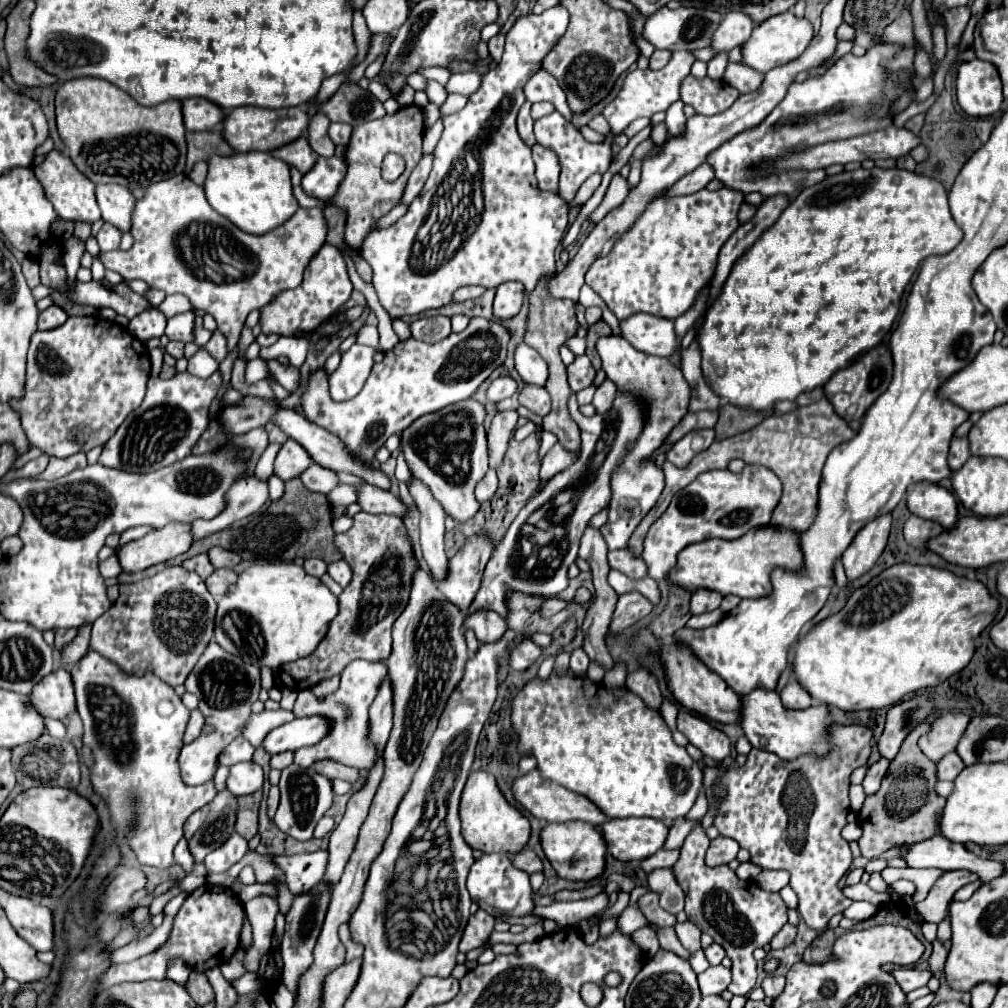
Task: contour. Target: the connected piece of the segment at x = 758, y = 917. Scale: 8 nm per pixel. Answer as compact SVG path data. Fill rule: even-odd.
M695 827L687 835L672 871L685 893L685 913L689 915L689 921L693 921L697 927L701 925L701 929L711 935L715 943L725 947L727 957L733 961L733 981L729 985L729 991L733 995L747 995L757 981L753 951L757 947L765 947L771 937L787 923L787 907L779 893L767 893L755 881L739 879L737 873L727 865L707 867L707 847L709 837L705 835L703 827Z

